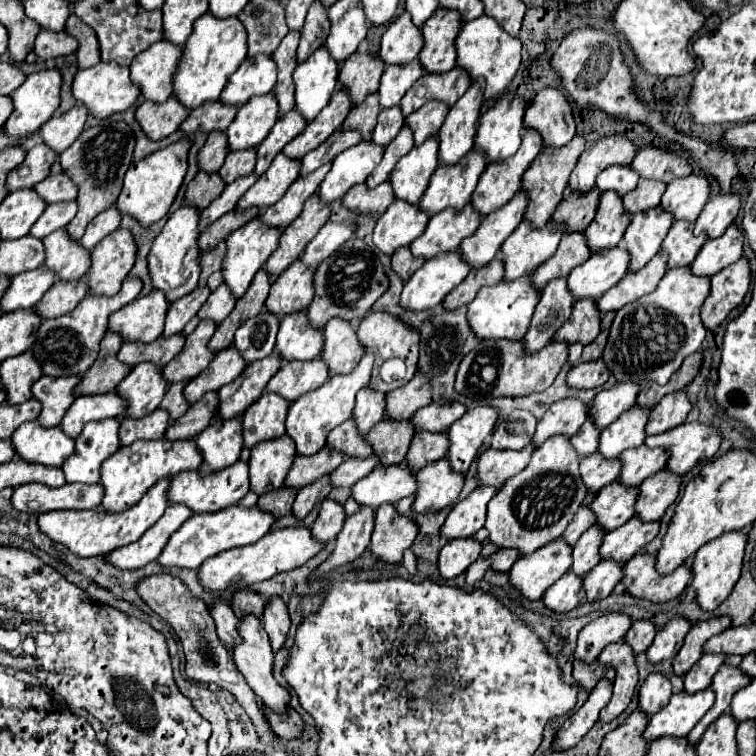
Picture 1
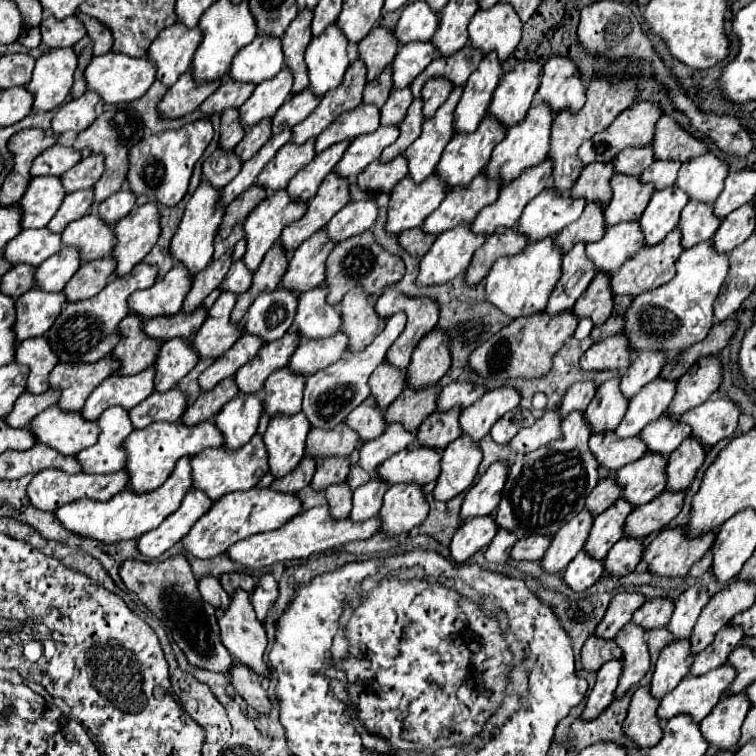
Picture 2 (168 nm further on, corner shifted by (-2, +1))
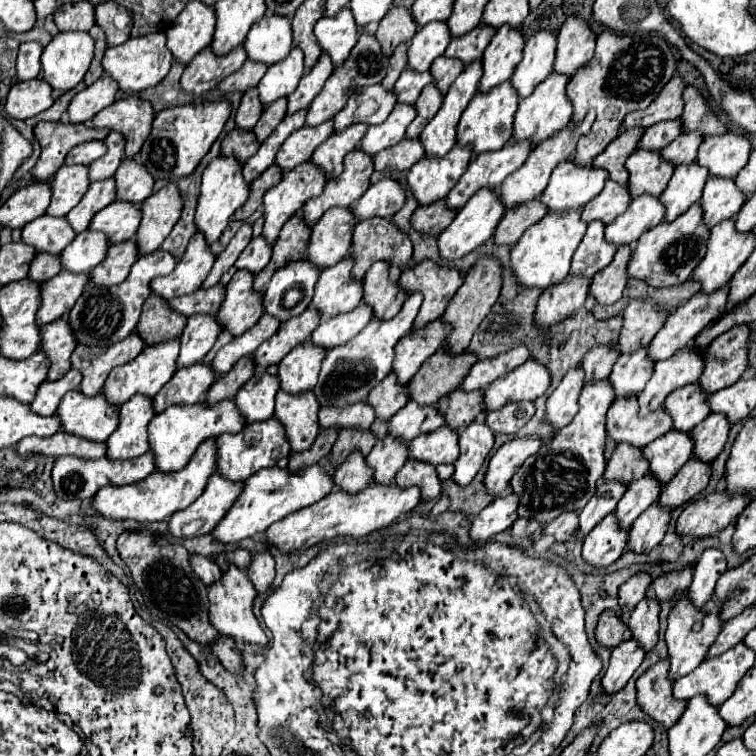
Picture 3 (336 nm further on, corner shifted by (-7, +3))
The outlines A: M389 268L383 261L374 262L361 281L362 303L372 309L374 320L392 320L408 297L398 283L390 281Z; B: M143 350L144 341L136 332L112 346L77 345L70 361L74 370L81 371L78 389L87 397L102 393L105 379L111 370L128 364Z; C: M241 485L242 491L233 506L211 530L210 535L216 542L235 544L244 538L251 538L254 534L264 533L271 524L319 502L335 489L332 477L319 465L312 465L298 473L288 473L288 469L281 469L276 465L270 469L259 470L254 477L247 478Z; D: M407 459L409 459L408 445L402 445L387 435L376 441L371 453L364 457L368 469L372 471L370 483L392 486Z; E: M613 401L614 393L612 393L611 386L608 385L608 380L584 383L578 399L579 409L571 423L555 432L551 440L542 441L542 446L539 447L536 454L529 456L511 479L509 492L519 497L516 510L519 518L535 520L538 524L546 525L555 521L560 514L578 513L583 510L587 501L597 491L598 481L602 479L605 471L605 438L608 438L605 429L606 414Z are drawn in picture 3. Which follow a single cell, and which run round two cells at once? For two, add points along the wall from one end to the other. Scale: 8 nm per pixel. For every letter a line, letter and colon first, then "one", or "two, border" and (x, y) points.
A: one
B: one
C: one
D: one
E: one

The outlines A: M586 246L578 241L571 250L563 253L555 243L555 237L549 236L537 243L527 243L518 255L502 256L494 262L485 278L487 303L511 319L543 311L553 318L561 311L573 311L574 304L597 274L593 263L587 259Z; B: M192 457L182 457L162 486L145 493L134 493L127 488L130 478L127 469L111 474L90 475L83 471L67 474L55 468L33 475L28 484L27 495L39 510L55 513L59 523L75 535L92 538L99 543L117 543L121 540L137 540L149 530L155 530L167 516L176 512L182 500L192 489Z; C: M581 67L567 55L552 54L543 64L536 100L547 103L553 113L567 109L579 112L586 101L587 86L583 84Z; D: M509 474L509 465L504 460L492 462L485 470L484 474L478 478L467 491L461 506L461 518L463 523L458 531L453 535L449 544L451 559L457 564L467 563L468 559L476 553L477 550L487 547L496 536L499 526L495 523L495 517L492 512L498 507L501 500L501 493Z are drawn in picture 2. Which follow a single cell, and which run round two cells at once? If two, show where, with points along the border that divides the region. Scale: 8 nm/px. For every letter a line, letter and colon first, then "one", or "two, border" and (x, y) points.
A: two, border (563, 253), (560, 275), (549, 293), (545, 310)
B: two, border (126, 487), (107, 500), (76, 499), (58, 507), (55, 512)
C: one
D: two, border (491, 514), (469, 517), (463, 521)

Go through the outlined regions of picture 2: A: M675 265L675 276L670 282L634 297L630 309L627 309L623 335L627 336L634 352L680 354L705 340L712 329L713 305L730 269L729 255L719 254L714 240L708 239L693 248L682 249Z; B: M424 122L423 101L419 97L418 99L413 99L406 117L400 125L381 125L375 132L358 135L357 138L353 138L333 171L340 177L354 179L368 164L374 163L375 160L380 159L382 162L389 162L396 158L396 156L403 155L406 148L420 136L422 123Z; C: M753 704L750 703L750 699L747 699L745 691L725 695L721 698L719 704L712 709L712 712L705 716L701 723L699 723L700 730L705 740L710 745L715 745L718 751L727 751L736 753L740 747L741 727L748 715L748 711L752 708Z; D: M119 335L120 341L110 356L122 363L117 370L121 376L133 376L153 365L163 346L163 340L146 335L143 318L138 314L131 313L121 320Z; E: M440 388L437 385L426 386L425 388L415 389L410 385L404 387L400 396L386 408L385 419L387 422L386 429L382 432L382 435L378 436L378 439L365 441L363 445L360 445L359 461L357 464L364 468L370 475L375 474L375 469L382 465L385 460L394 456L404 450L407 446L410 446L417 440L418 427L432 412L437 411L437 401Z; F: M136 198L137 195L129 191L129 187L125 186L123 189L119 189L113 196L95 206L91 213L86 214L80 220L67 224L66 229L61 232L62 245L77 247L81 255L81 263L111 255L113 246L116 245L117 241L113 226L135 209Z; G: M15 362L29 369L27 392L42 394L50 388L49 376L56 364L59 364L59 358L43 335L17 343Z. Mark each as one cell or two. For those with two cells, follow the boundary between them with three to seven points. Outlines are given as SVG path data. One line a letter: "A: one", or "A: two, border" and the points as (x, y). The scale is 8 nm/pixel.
A: one
B: two, border (399, 125), (397, 138), (381, 152), (379, 158)
C: one
D: one
E: two, border (387, 423), (398, 421), (404, 427), (416, 433)
F: two, border (95, 208), (96, 213), (112, 226)
G: one

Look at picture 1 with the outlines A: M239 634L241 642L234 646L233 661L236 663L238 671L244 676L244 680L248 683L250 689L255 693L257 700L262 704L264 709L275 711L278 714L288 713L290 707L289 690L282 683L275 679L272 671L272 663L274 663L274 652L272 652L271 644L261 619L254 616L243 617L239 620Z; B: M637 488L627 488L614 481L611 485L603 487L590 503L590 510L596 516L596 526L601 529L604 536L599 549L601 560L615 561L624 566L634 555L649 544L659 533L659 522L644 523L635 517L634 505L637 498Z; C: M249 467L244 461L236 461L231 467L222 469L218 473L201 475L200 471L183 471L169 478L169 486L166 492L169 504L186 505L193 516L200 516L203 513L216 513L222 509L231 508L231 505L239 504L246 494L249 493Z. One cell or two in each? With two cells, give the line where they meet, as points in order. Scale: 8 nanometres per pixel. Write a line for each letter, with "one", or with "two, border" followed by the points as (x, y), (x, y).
A: one
B: two, border (634, 516), (619, 526), (604, 536)
C: one

